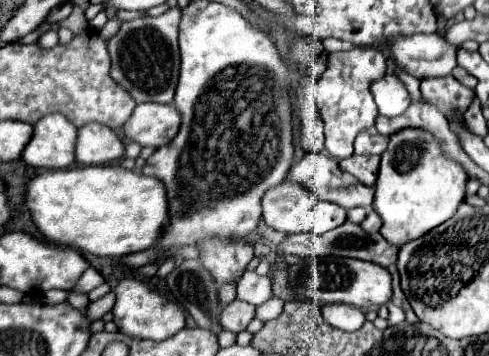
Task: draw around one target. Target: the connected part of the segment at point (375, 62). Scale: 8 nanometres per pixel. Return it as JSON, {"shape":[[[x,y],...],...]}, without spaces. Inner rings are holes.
{"shape":[[[350,49],[340,53],[328,55],[328,71],[316,81],[318,83],[318,109],[324,123],[324,137],[326,137],[326,151],[332,157],[346,159],[352,155],[352,141],[356,133],[362,127],[374,125],[374,119],[378,115],[378,107],[374,103],[374,97],[370,93],[370,83],[374,79],[380,79],[386,73],[386,57],[382,51],[374,49]]]}

